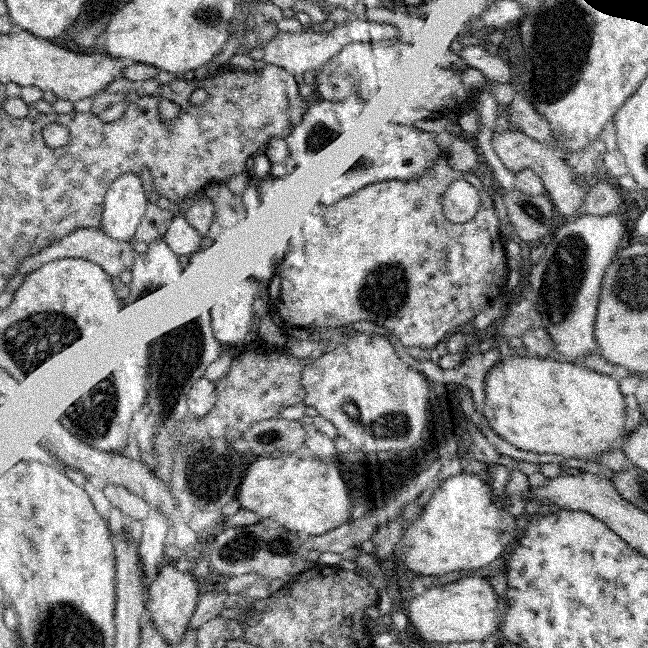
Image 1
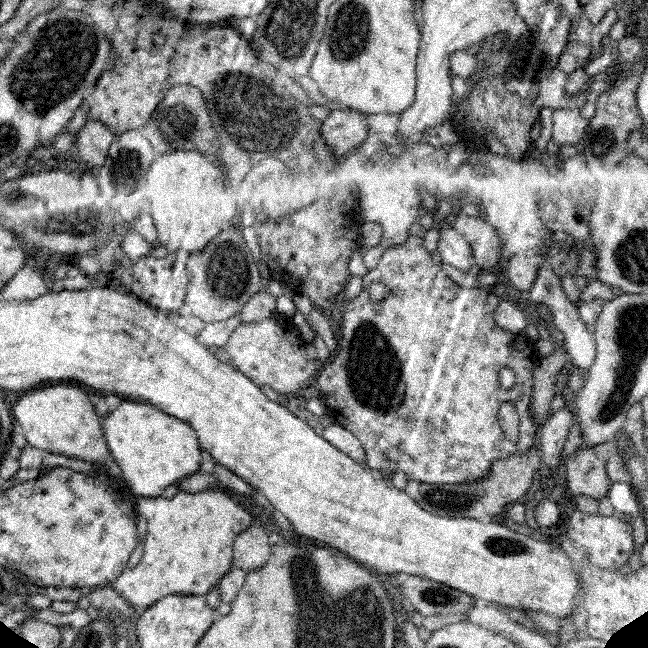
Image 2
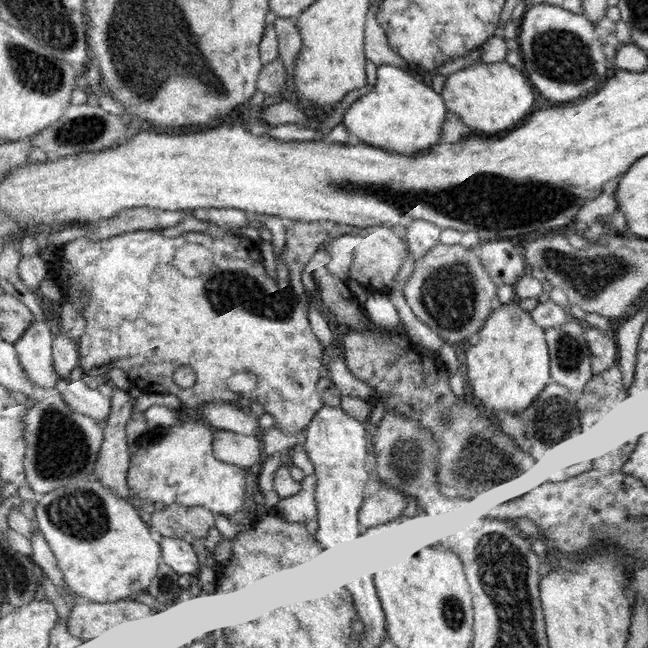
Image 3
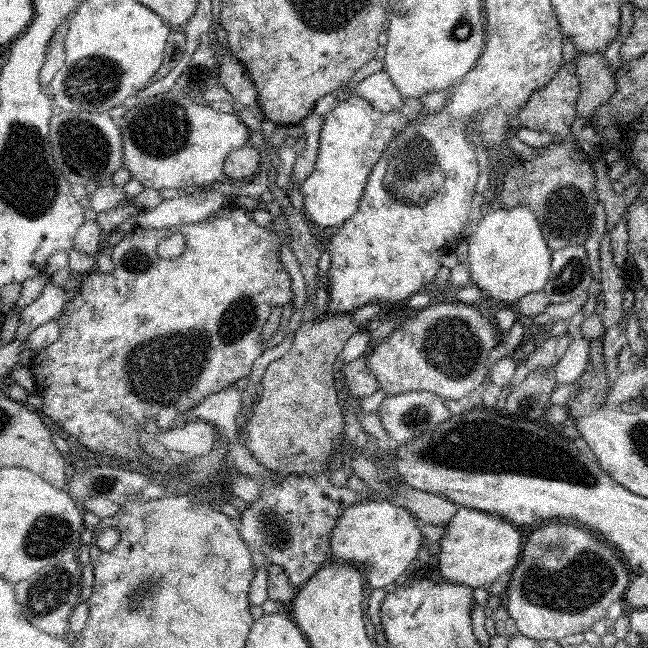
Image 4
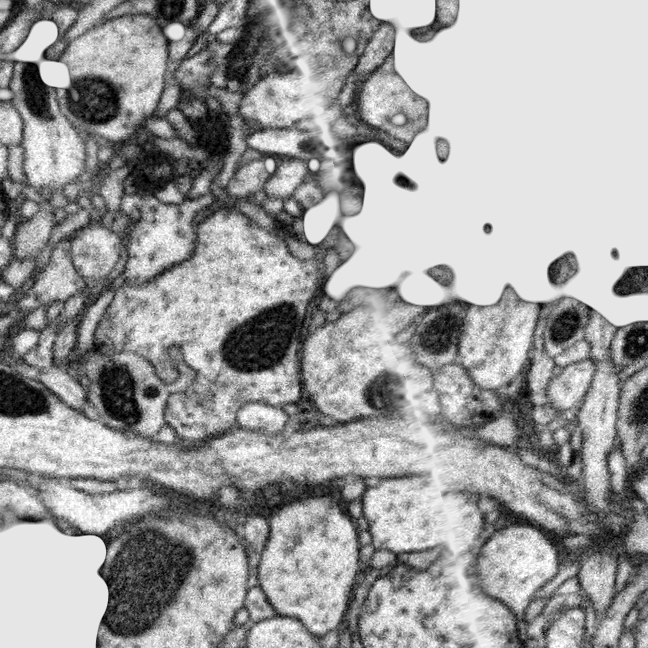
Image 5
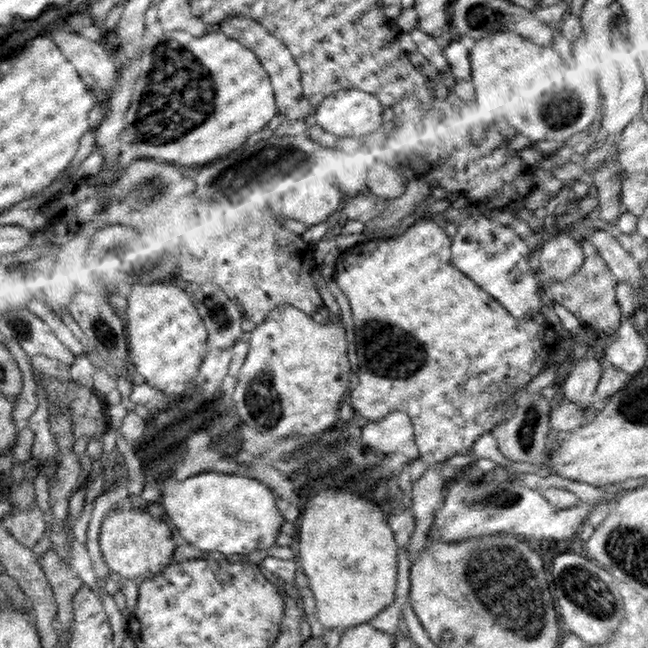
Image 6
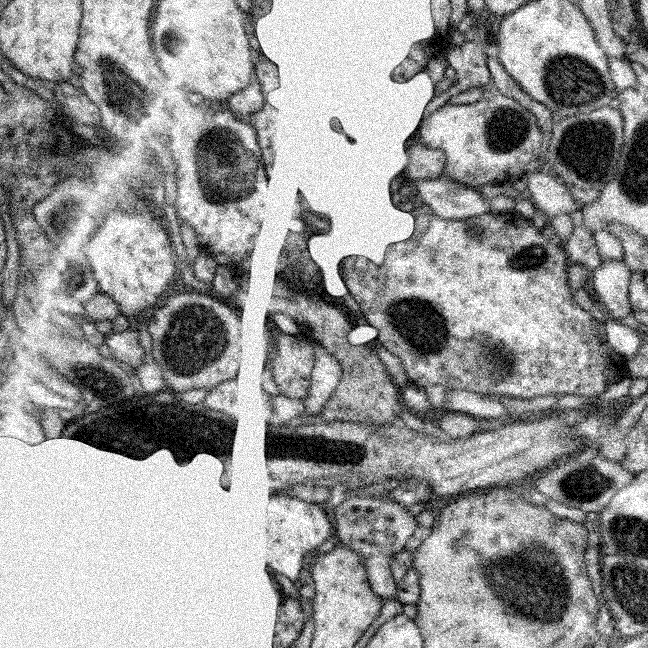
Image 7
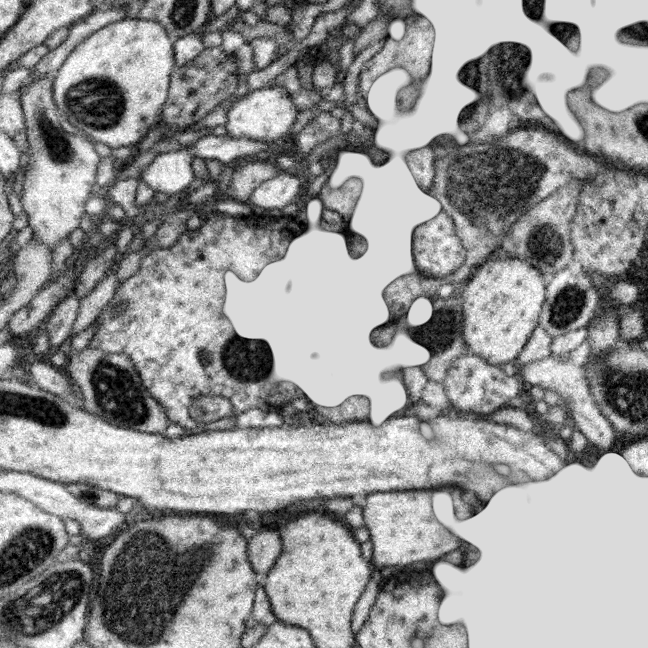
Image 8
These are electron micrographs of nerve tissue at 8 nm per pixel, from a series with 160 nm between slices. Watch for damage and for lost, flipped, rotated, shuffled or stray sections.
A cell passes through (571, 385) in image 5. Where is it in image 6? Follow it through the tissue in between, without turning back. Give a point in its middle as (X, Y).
(23, 327)

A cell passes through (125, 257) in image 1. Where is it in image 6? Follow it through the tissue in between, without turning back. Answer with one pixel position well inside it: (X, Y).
(275, 56)

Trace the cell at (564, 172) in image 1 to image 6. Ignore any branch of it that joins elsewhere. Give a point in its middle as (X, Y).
(580, 387)

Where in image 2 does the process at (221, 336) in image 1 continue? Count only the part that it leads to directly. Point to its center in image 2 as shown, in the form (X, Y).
(387, 196)

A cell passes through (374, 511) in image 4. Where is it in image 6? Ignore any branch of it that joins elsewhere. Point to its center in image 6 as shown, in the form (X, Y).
(217, 514)

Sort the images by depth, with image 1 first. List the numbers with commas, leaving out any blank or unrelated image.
1, 6, 5, 8, 2, 3, 7, 4

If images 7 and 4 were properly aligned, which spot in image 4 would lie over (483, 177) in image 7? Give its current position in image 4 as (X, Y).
(182, 182)

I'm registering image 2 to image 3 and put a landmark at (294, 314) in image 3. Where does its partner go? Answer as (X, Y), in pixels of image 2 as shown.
(366, 332)

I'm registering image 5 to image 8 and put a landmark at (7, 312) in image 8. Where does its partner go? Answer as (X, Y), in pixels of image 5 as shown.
(4, 303)

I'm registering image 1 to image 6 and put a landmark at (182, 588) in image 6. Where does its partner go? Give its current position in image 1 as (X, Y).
(529, 589)

